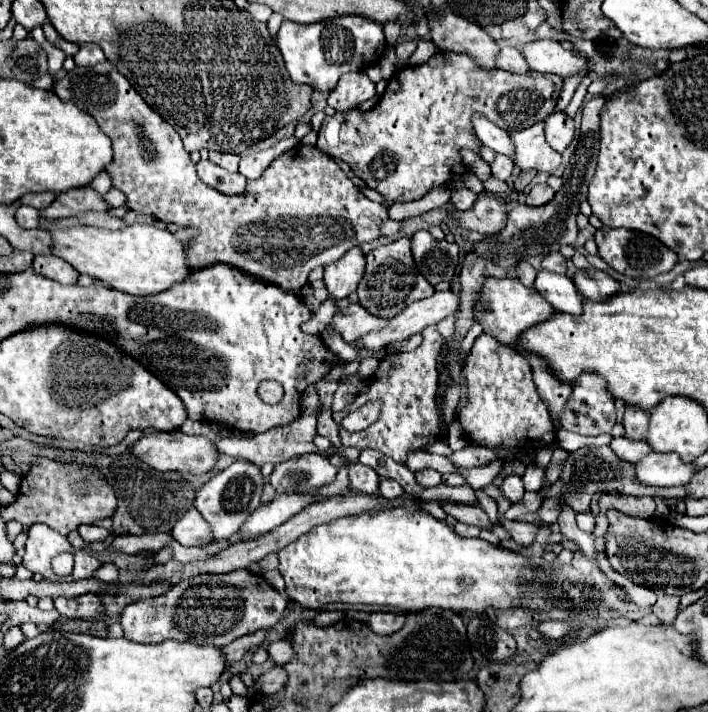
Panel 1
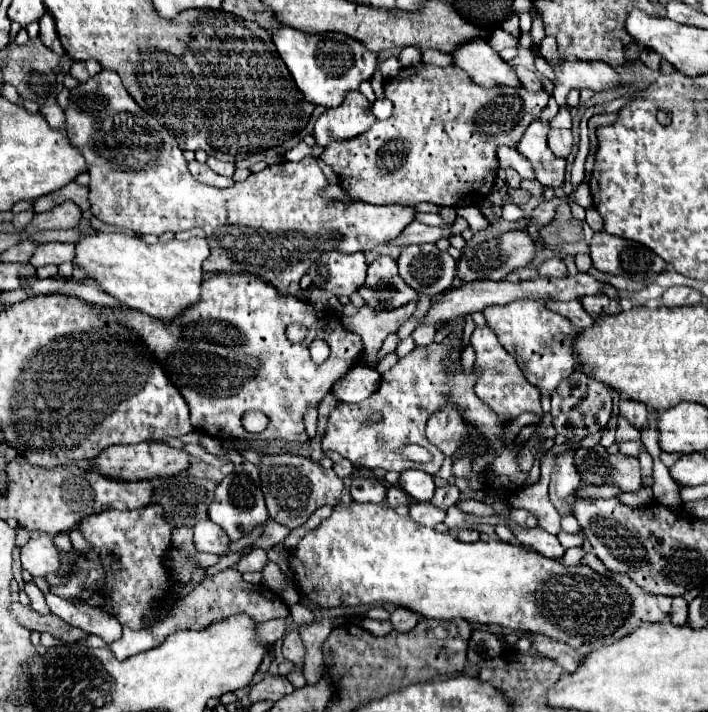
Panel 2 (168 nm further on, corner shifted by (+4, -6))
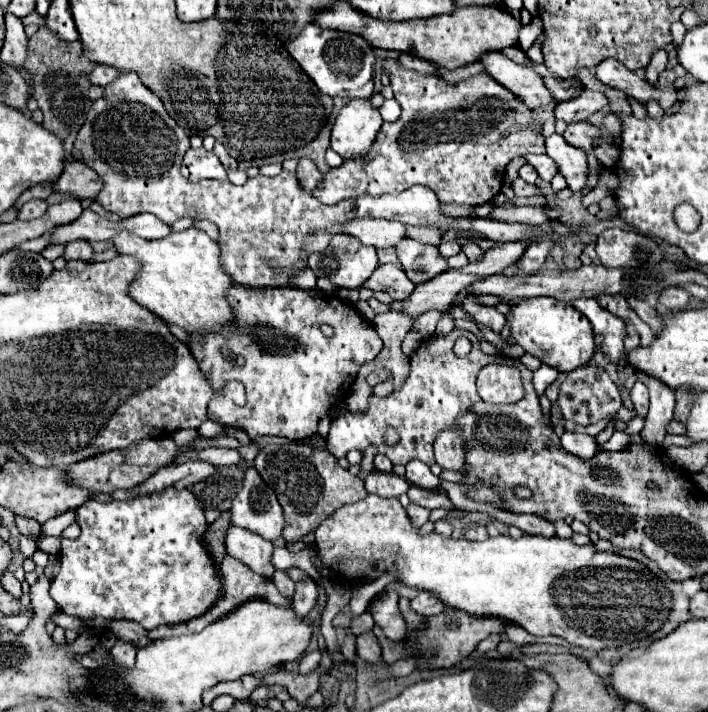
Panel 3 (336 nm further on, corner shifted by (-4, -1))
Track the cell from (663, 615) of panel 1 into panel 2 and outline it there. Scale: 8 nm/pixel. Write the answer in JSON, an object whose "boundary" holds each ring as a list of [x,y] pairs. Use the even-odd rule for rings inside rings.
{"boundary":[[[674,597],[668,615],[670,615],[670,623],[672,623],[672,625],[686,625],[688,603],[686,603],[682,597]]]}

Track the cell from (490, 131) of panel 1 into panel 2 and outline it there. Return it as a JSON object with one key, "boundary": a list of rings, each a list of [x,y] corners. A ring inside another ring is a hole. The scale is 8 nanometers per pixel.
{"boundary":[[[500,145],[496,153],[498,153],[498,163],[500,163],[500,167],[504,167],[504,169],[506,169],[506,167],[512,167],[512,169],[516,169],[522,179],[534,179],[530,161],[526,161],[526,157],[520,155],[516,149],[506,147],[506,145]]]}

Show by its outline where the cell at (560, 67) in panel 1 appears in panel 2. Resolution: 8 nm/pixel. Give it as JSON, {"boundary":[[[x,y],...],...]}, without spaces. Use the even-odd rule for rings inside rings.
{"boundary":[[[562,61],[562,63],[550,63],[554,71],[554,91],[552,97],[560,105],[558,115],[552,121],[552,127],[564,127],[570,129],[570,111],[566,97],[572,89],[594,89],[604,91],[608,87],[616,87],[620,83],[618,73],[604,61]]]}

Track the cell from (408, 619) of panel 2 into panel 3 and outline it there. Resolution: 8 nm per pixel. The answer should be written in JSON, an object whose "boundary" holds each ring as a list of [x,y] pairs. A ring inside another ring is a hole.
{"boundary":[[[420,592],[416,598],[410,600],[410,608],[416,612],[416,614],[422,614],[422,616],[436,616],[440,612],[446,610],[444,602],[440,600],[438,594],[434,592]]]}

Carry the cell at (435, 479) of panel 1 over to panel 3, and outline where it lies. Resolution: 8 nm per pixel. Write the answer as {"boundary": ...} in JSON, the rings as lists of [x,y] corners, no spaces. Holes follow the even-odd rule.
{"boundary":[[[410,460],[406,464],[406,480],[414,486],[420,486],[420,488],[428,488],[428,490],[436,490],[440,488],[440,478],[434,476],[430,472],[430,468],[420,462],[420,460]]]}

